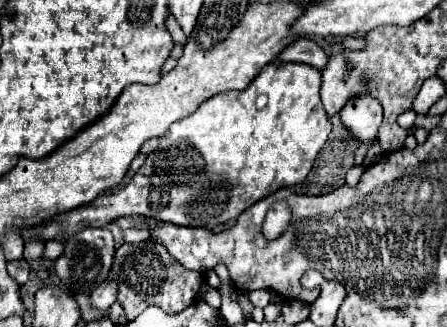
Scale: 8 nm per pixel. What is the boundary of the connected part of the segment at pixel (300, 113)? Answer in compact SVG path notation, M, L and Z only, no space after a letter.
M295 62L267 64L243 92L231 90L217 94L205 100L191 116L171 124L171 128L159 140L159 148L147 156L145 164L137 170L131 182L125 184L123 190L119 190L117 194L105 194L87 206L59 214L33 230L25 230L21 236L39 236L43 240L49 240L59 238L67 232L79 232L79 228L85 226L105 226L123 216L143 216L173 222L179 226L195 226L209 230L219 224L225 224L227 220L237 218L261 198L281 188L291 188L291 184L301 184L307 178L319 150L331 134L331 122L323 110L319 86L321 72L313 66Z

